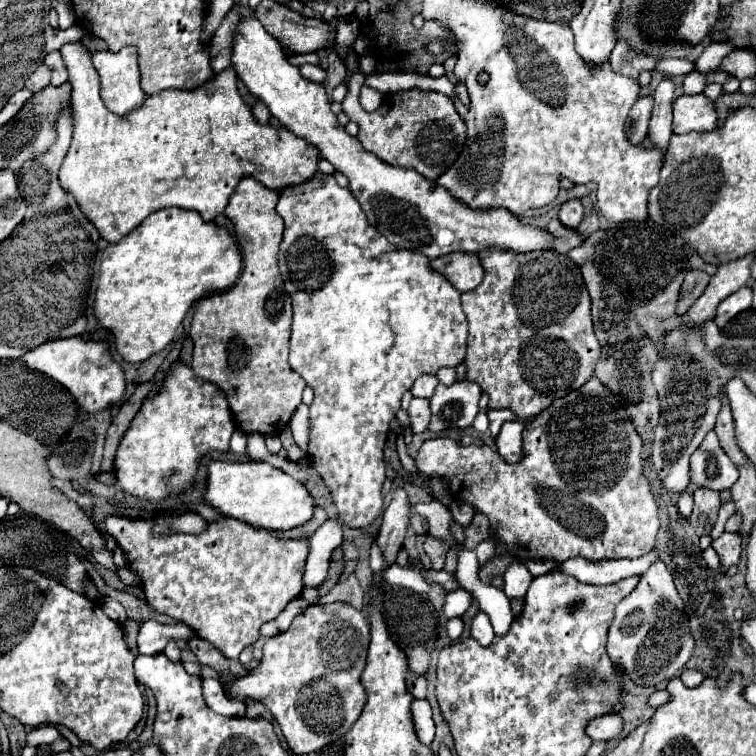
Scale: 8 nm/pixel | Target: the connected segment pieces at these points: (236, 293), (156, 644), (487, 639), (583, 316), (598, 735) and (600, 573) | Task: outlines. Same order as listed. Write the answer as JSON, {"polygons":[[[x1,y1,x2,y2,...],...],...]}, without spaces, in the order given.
{"polygons":[[[241,179,241,183,237,185,237,189,233,191,231,199,229,199,229,205,225,209,225,215,231,219,233,223,233,229,235,229,235,237,237,237,237,243,241,247,241,255,243,255,243,273,239,275,237,283,229,289,229,291,221,291,217,297,203,297,197,307,195,307,195,315,193,315,193,323,191,323,191,339,195,343,195,349,193,349,193,361,191,361,191,367,195,371,197,377,203,377,215,385,219,385,225,393,227,393,227,401,229,401,229,407,231,407,231,413,235,417,235,421,239,423,239,431,243,431,245,435,249,433,261,433,261,435,279,435,287,423,291,421,295,409,301,405,301,393,305,389,305,379,295,373,291,367,289,367,289,361,287,361,287,355,289,355,289,337,291,337,291,299,289,299,289,293,285,291,285,285,283,285,283,279,281,279,281,273,279,273,279,267,277,267,277,251,279,251,279,243,281,243,281,235,283,235,283,219,277,215,275,211,275,205,277,205,277,199,279,199,279,193,277,191,267,191,267,187,263,187,259,181,253,181,253,179]],[[149,619,141,625,137,636,139,654,154,655,163,653,163,647,169,643,173,631,191,631,189,625,161,625,155,619]],[[479,611,475,617,473,617,473,625,471,625,471,637,477,639,481,645,491,645,495,633,493,633,493,627,491,627,491,621,489,617]],[[487,249,477,257,485,269,485,277,479,287,461,295,469,323,465,355,469,381,479,383,489,393,489,409,511,409,519,419,539,415,555,399,583,387,591,379,601,355,591,323,589,293,579,265,567,255,549,249,527,253]],[[599,715,599,717,593,717,589,719,585,731,591,739,595,741,605,741,605,739,611,739,615,737,617,733,621,733,623,729,623,721,619,715]],[[655,549,647,555,643,555,639,559,631,559,631,561,619,559,619,561,587,563,587,561,575,557,575,559,561,563,557,569,575,575,583,583,607,585,607,583,617,583,617,581,631,577,631,575,643,575,643,571,647,571,647,563,651,563,651,559,659,559,659,553]]]}

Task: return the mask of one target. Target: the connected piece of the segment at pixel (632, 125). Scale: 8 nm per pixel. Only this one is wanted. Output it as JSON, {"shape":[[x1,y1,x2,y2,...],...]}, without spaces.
{"shape":[[653,97,637,99,637,103,631,107,627,123,625,123,625,131,633,145,639,145,645,141,647,125,651,119,651,109,653,109]]}

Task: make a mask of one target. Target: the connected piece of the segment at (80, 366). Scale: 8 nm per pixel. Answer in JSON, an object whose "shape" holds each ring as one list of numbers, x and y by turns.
{"shape":[[79,337,55,339,35,347,33,351,27,351,23,355,23,361,27,363,29,369,45,373,47,377,67,387,75,397,75,401,81,405,81,409,85,409,87,413,97,413,101,409,107,409,113,403,121,401,125,395,123,369,111,359,105,343,95,343,95,341,85,343]]}

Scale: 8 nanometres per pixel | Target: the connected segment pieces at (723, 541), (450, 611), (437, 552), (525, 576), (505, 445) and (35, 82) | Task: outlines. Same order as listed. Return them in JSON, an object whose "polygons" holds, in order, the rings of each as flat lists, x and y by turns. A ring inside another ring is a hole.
{"polygons":[[[723,533,717,541,711,545,721,561,721,573,727,573,731,565,739,563,741,557,741,537,737,533]],[[457,589,457,591,447,593,445,605,443,605,445,617,447,617,447,619,451,619,451,617,461,617,461,615,467,611,469,601,471,601,471,599,469,599,469,593,463,591,463,589]],[[427,535,423,549,425,549,425,553,427,553,429,559,431,559,431,569,433,569,433,571,441,571,441,569,445,567,445,555,447,555,447,551,449,551,449,543]],[[513,563,513,565,507,569,507,573,505,573,503,579,505,579,505,595,507,595,509,599,515,599,515,597,523,599,525,593,527,593,527,589,529,589,529,583,533,581,531,573,529,573,527,567,521,565,521,563]],[[507,421,501,427,501,433,497,437,497,449,507,463,519,463,523,459,523,429,525,425,521,421]],[[41,65,29,79,27,79,27,89,29,91,33,91,33,93,39,93,39,91,43,91,47,85,49,85,49,81,51,81,51,69,47,67,47,65]]]}

